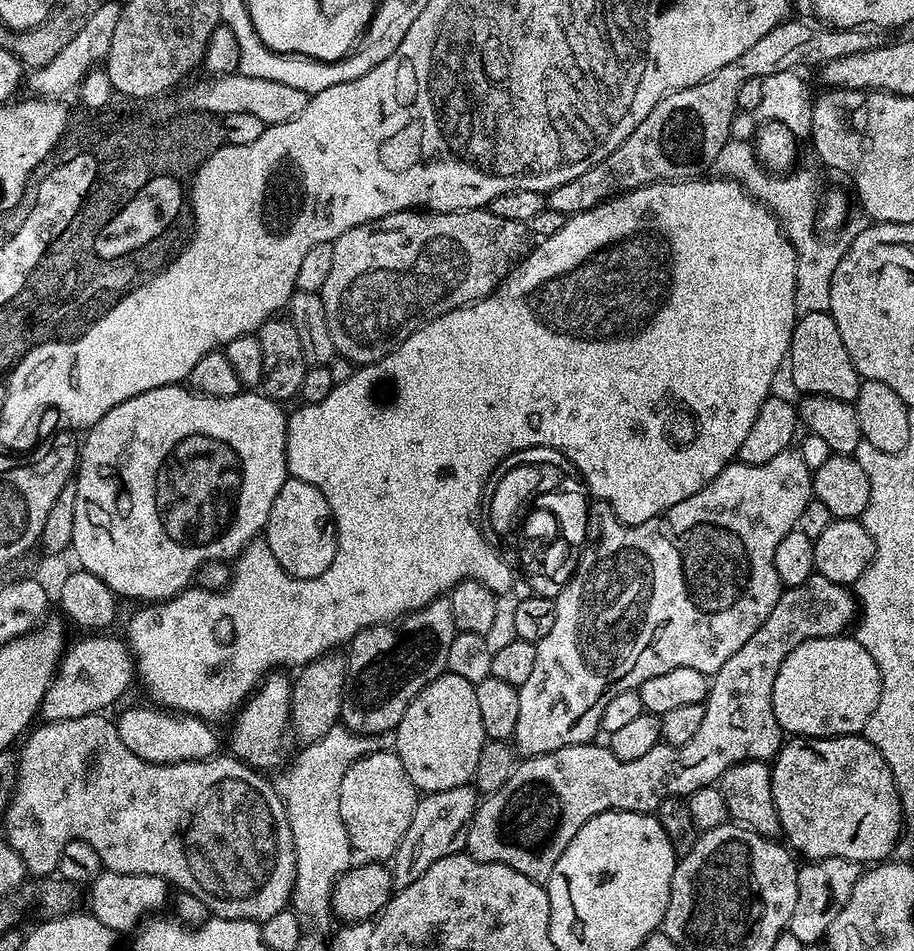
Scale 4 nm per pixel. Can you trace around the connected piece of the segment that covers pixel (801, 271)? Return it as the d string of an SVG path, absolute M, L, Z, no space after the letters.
M729 138L726 146L718 153L714 165L717 177L736 180L747 190L753 200L765 204L776 215L784 236L794 246L798 278L796 279L796 307L801 313L826 312L830 306L830 282L838 262L846 251L845 245L836 240L823 240L818 231L817 211L822 200L820 184L812 172L791 174L769 174L756 159L756 149L747 140Z

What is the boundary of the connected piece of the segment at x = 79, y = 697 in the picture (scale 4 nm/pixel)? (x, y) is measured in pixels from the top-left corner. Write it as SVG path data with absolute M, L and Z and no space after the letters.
M88 634L85 640L65 651L55 676L40 703L39 715L45 721L86 718L103 713L134 680L134 661L123 639L112 634Z

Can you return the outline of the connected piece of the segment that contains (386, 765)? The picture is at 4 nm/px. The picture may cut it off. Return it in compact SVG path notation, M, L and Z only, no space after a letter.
M367 752L363 758L356 760L350 770L342 778L342 790L338 794L338 806L342 814L342 822L346 826L346 834L350 838L353 849L360 852L365 861L388 862L398 850L398 842L402 842L406 830L410 826L410 818L414 818L414 810L418 793L414 782L410 782L410 774L406 774L406 766L402 766L402 758L396 752Z

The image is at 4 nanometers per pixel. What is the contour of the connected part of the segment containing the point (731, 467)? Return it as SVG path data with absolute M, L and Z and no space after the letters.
M787 448L782 450L770 462L761 464L741 464L733 462L727 464L698 494L690 494L690 498L682 498L678 506L670 506L666 511L659 512L654 518L646 518L646 522L637 524L624 524L608 508L607 504L600 502L588 509L588 530L591 539L596 539L592 545L589 543L583 549L578 563L575 565L572 576L564 587L557 591L554 599L556 613L554 614L554 627L546 638L542 638L536 646L534 667L530 669L530 678L520 684L518 694L518 726L514 726L515 751L521 757L537 756L538 754L550 754L554 750L562 750L562 746L578 746L579 744L591 744L597 739L602 722L602 710L618 694L622 694L631 688L639 689L646 678L658 678L658 674L666 674L670 670L679 668L693 668L705 674L714 674L729 660L730 657L741 648L746 641L766 622L770 610L774 610L774 602L778 602L782 591L782 585L778 578L778 570L774 570L774 550L778 550L778 542L786 538L796 527L802 510L814 498L812 494L813 469L802 462L802 454L799 450Z

